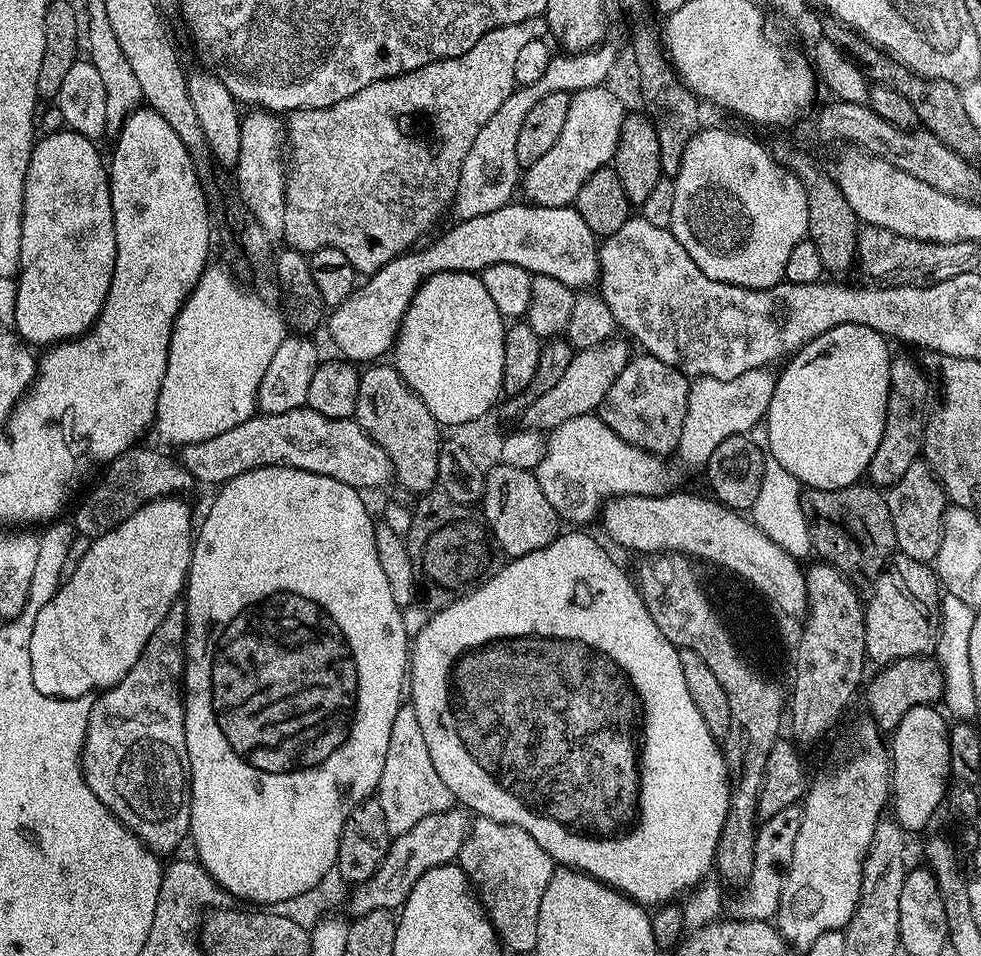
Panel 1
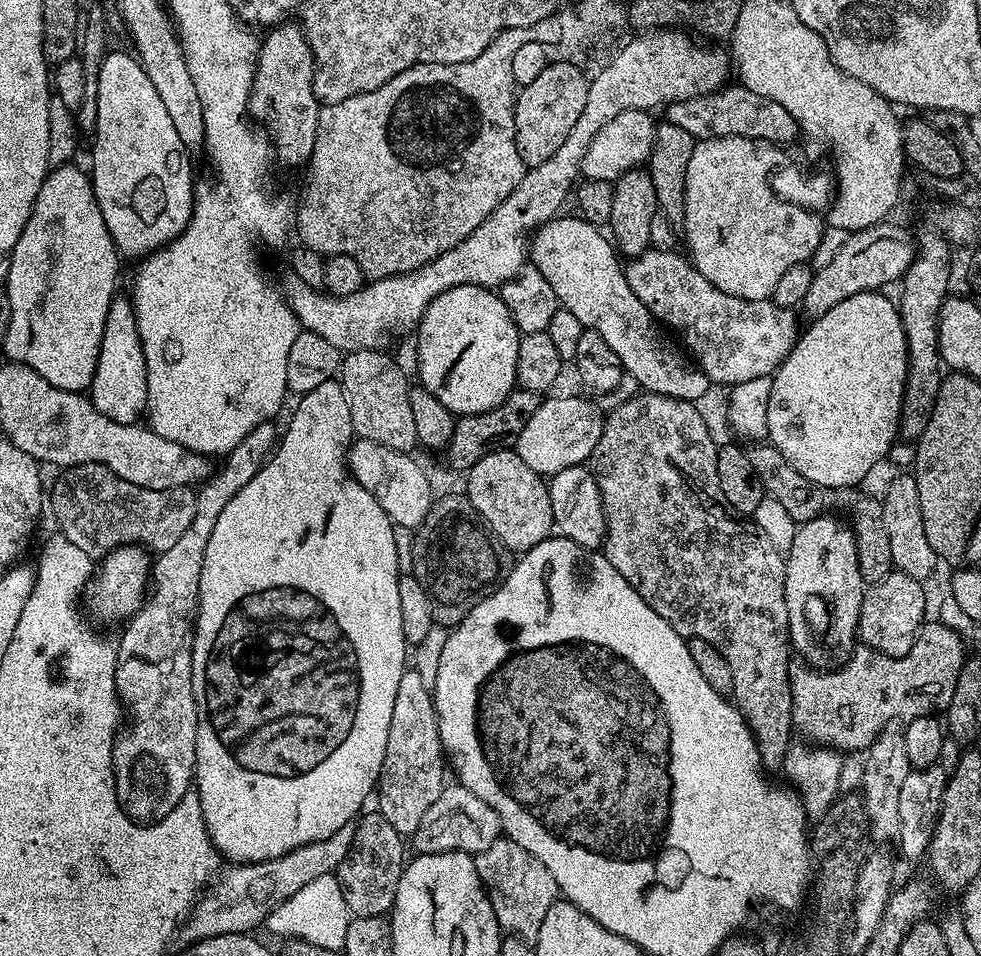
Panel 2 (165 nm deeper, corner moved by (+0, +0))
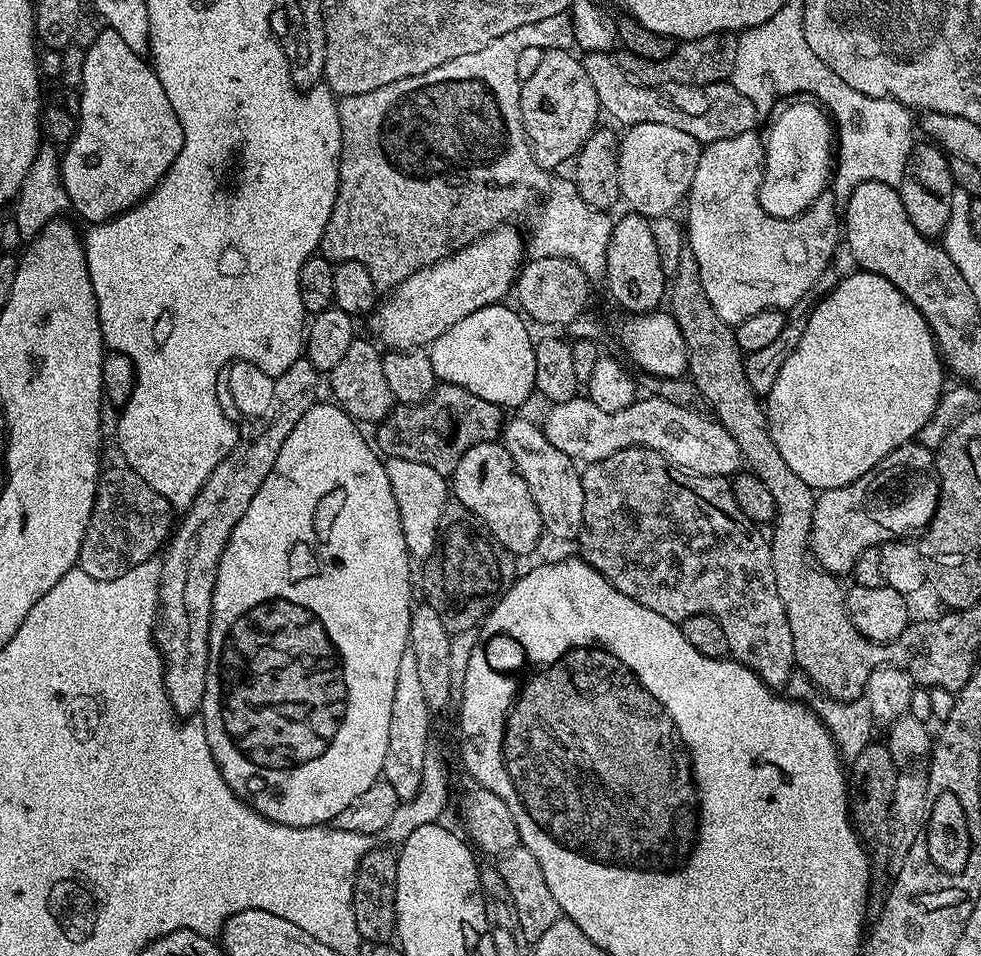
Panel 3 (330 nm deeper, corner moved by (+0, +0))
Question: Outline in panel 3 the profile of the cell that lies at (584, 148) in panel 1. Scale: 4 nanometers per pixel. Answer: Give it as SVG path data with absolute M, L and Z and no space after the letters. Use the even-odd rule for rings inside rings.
M658 122L633 124L625 132L628 133L620 136L618 154L618 186L623 203L649 218L675 213L692 188L702 151L700 141L682 130L674 130L674 126L658 126Z

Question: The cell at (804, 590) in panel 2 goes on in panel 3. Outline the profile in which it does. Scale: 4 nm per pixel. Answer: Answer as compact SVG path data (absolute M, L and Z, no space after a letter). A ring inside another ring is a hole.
M918 442L898 446L890 454L886 454L886 458L878 462L878 466L862 474L862 478L846 486L823 489L817 495L810 541L810 551L815 563L831 574L851 573L858 558L867 548L877 547L885 540L907 537L909 535L907 532L919 533L927 529L929 522L934 518L939 501L940 478L936 474L933 449L922 446Z

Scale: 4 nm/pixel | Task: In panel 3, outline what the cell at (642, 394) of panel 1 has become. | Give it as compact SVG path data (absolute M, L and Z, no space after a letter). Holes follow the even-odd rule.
M627 448L618 450L618 454L610 454L605 460L595 460L581 471L582 486L584 487L584 531L578 537L579 555L598 570L610 581L626 598L634 598L642 606L654 610L654 614L662 614L662 618L679 622L690 618L694 614L712 616L722 626L726 634L726 642L731 659L737 660L754 674L758 674L761 682L767 688L780 690L784 683L794 673L794 638L790 634L790 622L786 618L786 610L782 598L778 598L778 586L774 586L774 562L770 562L770 540L764 536L761 529L738 510L738 502L734 502L731 483L722 476L696 476L692 472L685 472L676 464L669 464L668 457L649 448Z

